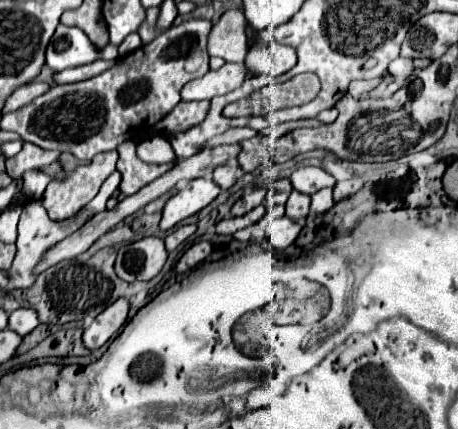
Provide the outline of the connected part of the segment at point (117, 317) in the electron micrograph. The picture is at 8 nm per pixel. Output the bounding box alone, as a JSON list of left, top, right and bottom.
[83,298,129,350]

